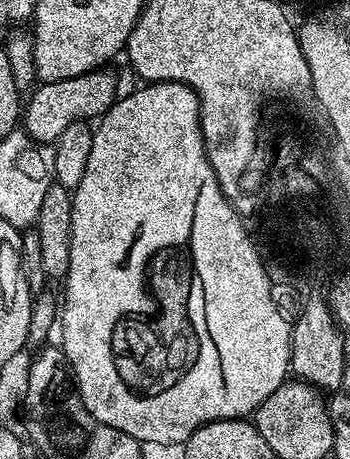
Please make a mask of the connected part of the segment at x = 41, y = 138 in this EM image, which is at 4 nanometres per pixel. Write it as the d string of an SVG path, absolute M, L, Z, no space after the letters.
M102 67L95 71L87 71L77 77L66 78L65 81L42 82L34 88L28 105L23 111L23 129L38 144L54 144L61 133L74 121L99 119L108 111L119 97L119 83L116 75Z

